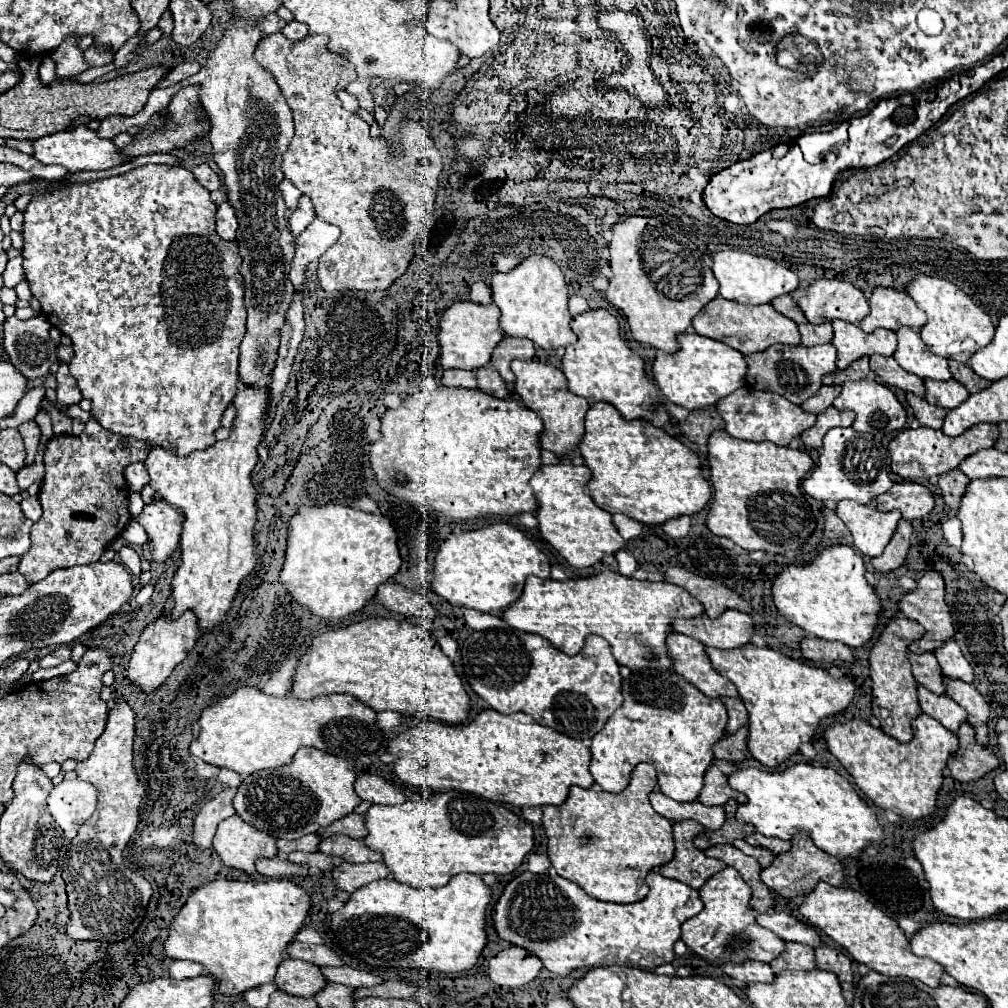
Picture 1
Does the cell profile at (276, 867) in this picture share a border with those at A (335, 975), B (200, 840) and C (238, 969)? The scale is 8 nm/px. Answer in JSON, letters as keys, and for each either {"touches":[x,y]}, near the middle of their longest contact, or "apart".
{"A":"apart","B":"apart","C":{"touches":[275,878]}}

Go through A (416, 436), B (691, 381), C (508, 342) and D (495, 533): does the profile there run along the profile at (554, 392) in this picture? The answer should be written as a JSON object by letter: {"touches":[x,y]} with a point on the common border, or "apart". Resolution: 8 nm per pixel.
{"A":{"touches":[540,420]},"B":"apart","C":{"touches":[511,368]},"D":"apart"}

